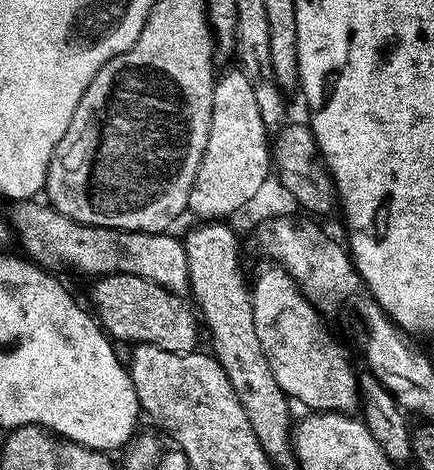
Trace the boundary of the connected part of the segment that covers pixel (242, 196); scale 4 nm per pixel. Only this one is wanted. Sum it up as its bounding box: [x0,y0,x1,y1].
[187,67,273,219]

